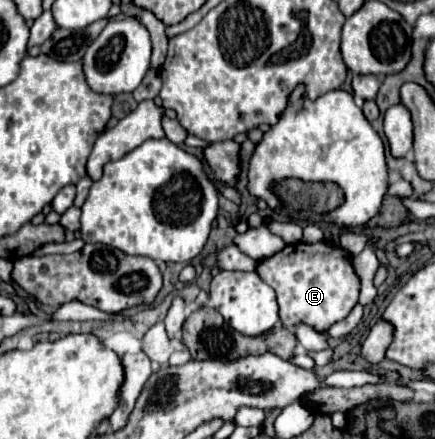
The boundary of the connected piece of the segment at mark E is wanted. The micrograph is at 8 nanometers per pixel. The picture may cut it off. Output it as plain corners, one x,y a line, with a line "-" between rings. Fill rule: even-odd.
327,242
287,244
275,256
261,260
257,274
277,292
279,318
289,330
297,324
307,324
319,332
327,332
353,310
359,298
359,278
353,270
351,254

